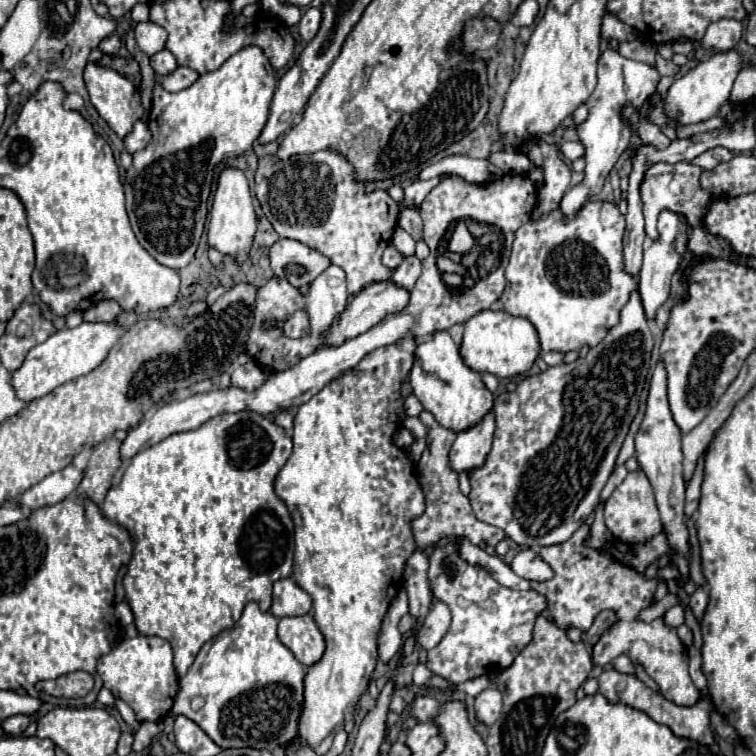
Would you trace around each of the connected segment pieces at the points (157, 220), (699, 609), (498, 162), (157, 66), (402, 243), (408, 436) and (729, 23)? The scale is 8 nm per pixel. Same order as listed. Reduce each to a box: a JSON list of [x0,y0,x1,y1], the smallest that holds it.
[[124,47,276,269],[690,587,708,623],[488,149,536,175],[150,49,178,77],[392,227,416,257],[394,429,414,449],[702,19,742,51]]

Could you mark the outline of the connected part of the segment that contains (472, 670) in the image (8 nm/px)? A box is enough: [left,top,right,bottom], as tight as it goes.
[426,539,548,683]

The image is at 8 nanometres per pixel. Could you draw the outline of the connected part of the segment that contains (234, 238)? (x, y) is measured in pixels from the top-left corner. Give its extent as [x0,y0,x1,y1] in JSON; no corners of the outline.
[208,169,256,265]

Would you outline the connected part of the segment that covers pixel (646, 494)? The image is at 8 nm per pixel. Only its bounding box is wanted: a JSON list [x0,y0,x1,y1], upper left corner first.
[604,469,662,547]

